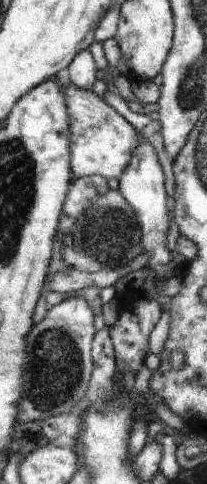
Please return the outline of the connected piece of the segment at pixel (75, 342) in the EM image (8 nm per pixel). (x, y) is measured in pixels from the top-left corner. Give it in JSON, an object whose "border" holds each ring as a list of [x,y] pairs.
{"border":[[[82,294],[64,298],[60,303],[47,308],[44,318],[32,326],[26,336],[27,362],[23,375],[23,394],[18,421],[42,421],[50,416],[67,414],[76,401],[82,399],[88,389],[93,363],[91,347],[95,333],[94,313]]]}

